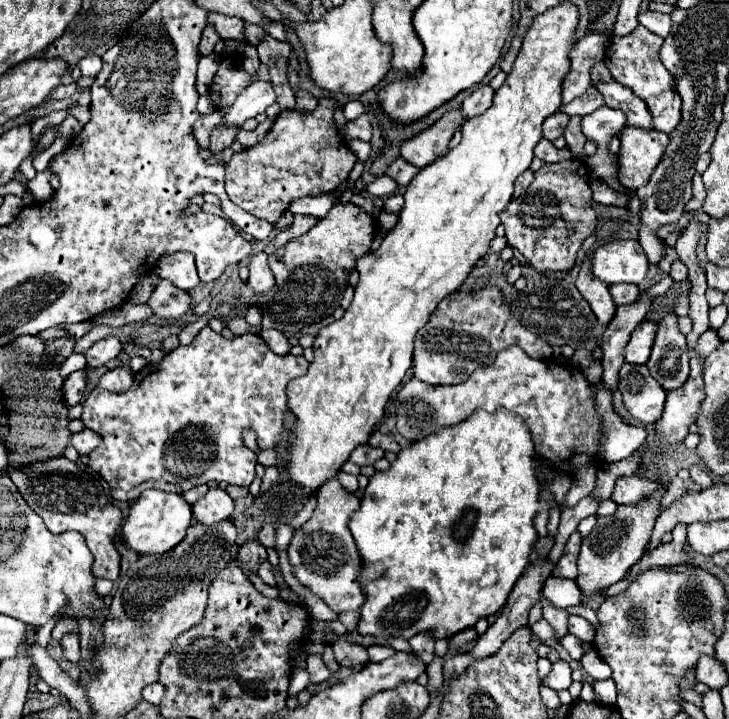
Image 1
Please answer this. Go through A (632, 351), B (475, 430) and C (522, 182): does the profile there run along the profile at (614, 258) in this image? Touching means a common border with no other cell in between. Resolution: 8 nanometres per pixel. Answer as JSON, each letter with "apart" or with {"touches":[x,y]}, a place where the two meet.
{"A":"apart","B":"apart","C":"apart"}

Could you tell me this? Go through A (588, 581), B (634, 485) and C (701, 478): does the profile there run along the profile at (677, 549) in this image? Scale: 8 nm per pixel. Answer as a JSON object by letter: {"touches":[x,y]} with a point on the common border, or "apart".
{"A":{"touches":[624,576]},"B":"apart","C":"apart"}

